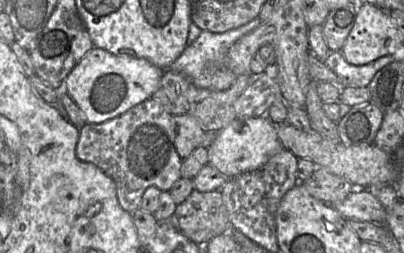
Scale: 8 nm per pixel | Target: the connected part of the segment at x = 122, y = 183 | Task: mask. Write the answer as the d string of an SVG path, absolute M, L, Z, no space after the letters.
M148 99L113 119L100 124L87 123L79 129L77 158L94 164L114 181L118 202L129 213L140 209L147 188L170 191L182 177L183 159L174 145L172 117L157 101Z

